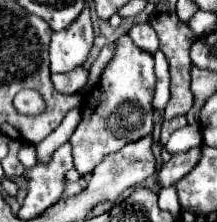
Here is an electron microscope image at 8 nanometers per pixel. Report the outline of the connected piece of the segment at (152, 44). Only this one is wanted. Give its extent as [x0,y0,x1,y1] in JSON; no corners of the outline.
[128,23,158,53]

